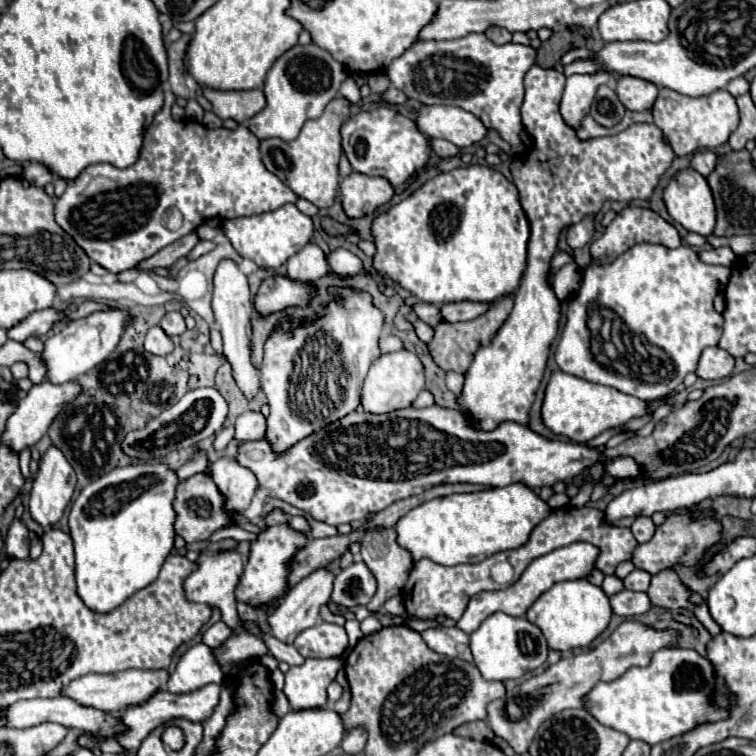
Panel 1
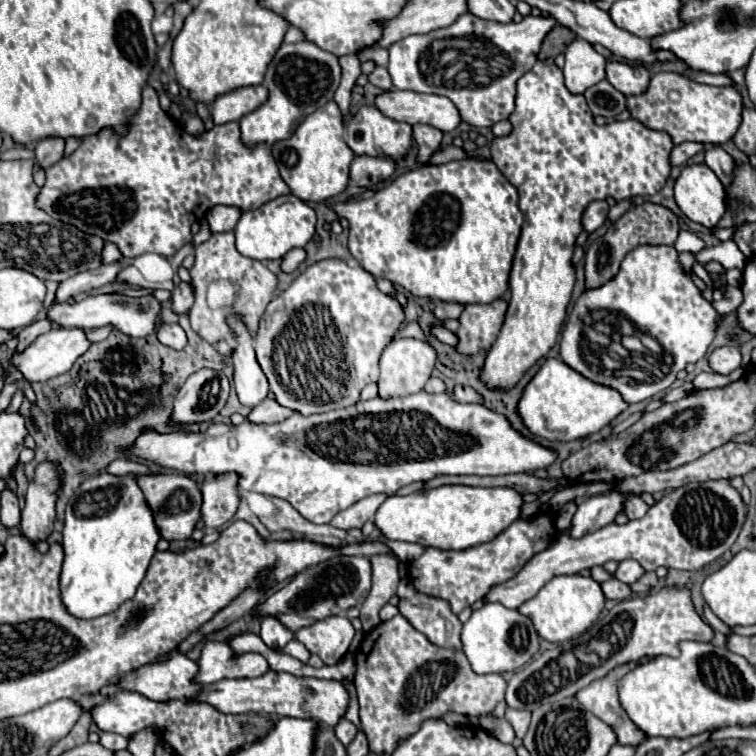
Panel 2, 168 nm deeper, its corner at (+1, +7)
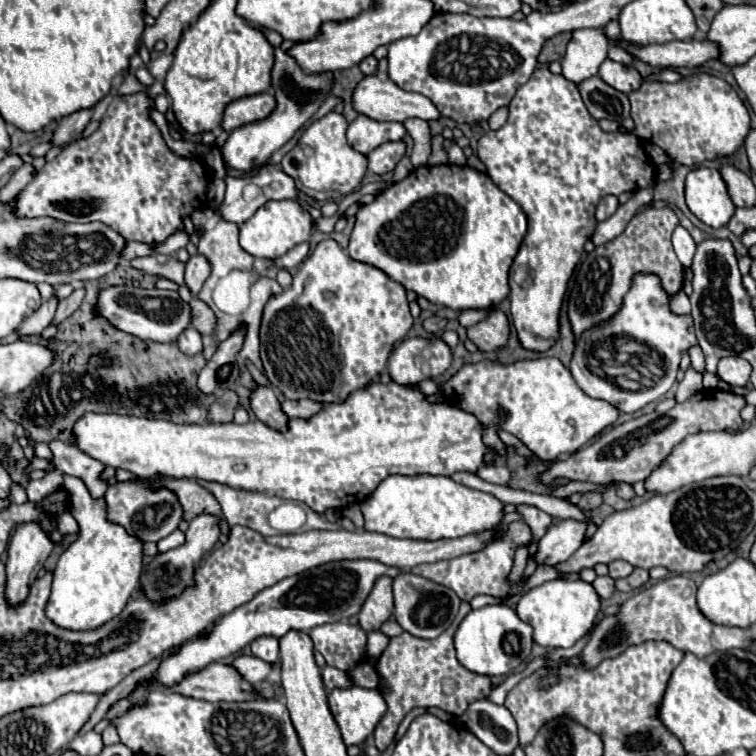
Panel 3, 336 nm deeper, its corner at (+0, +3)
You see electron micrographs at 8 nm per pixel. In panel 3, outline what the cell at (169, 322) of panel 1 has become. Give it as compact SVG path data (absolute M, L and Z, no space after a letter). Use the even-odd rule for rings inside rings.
M195 255L187 261L187 265L185 265L185 285L189 287L193 297L201 291L205 279L209 277L209 271L211 271L211 267L199 255Z

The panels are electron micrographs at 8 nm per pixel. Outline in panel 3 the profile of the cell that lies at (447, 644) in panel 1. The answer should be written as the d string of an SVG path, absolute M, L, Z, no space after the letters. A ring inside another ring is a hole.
M403 573L393 581L393 595L395 595L395 619L397 623L415 637L421 639L435 639L439 637L453 621L459 611L459 597L455 597L453 589L443 585L435 585L423 577L415 577L413 573Z

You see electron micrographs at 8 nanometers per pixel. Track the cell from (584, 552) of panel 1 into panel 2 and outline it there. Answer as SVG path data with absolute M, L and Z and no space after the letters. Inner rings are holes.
M728 479L702 481L694 485L682 485L666 493L660 501L650 505L646 517L618 525L612 521L602 529L588 533L580 539L562 535L550 549L534 555L526 567L504 585L492 587L486 595L486 603L498 601L508 609L518 609L524 601L532 599L552 577L574 575L582 569L604 565L606 561L634 559L646 571L656 571L660 565L674 569L702 569L720 555L724 555L736 541L744 521L748 517L748 505Z

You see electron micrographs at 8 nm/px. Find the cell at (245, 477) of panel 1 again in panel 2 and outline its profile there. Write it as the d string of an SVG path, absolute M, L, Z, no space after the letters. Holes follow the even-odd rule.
M224 473L218 477L208 477L202 483L202 521L204 527L218 529L228 523L238 509L238 493L236 493L236 473Z

